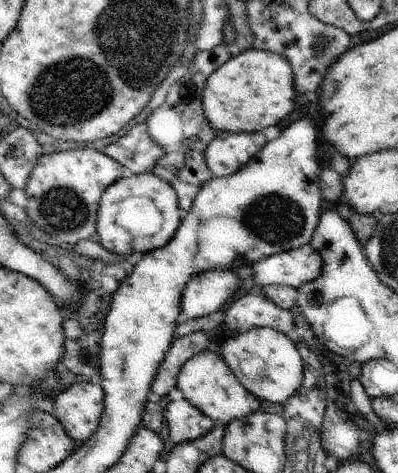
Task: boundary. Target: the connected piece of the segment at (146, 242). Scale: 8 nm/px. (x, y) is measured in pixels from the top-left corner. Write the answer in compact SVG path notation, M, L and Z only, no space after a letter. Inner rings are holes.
M154 173L119 178L103 192L97 212L96 240L117 255L134 255L164 248L181 226L175 188Z

